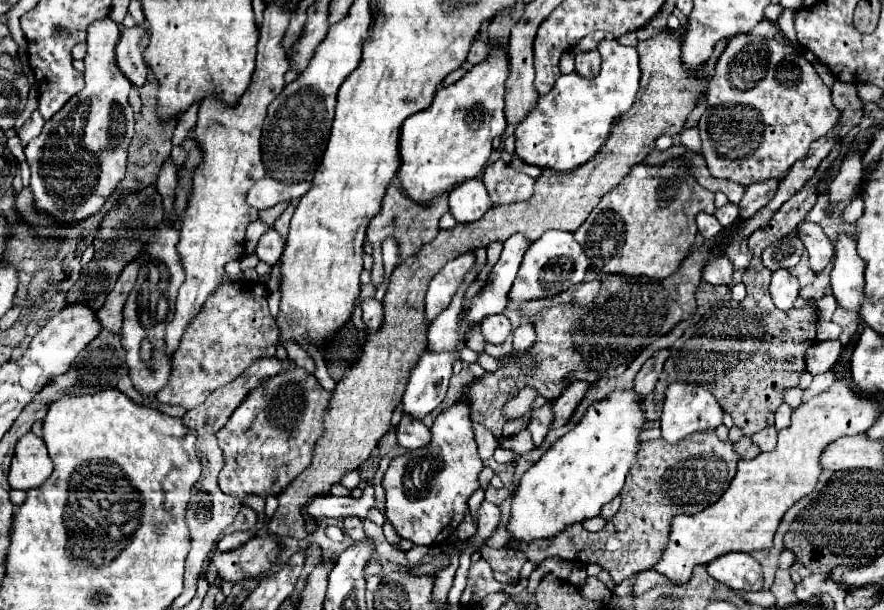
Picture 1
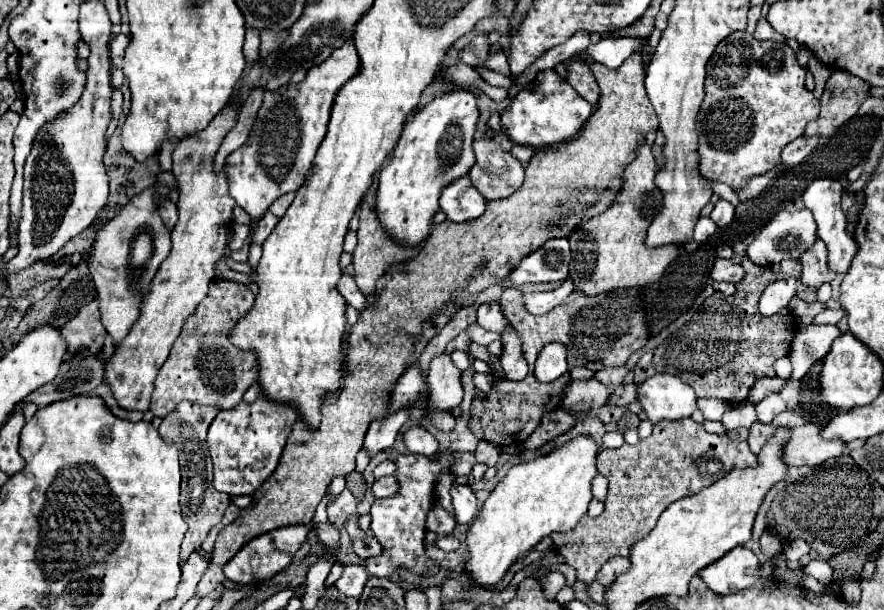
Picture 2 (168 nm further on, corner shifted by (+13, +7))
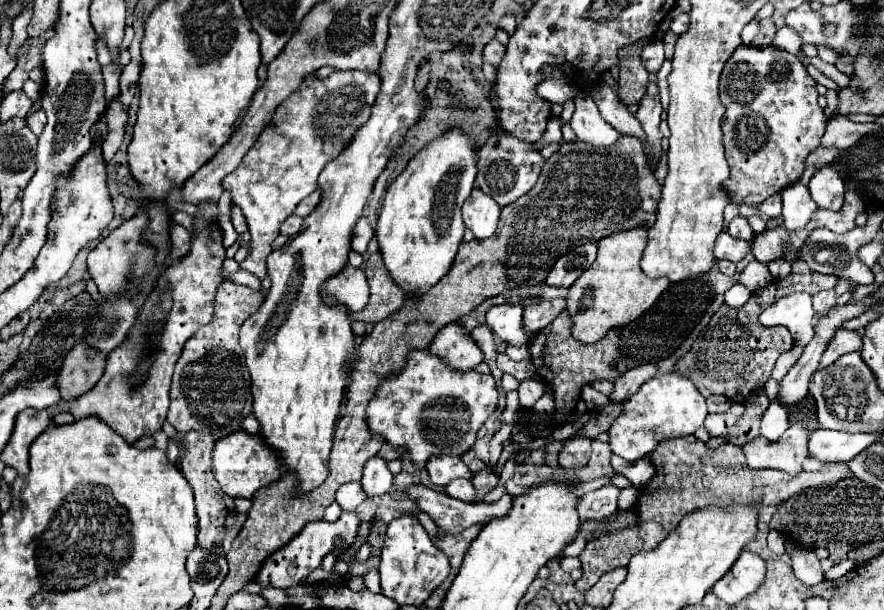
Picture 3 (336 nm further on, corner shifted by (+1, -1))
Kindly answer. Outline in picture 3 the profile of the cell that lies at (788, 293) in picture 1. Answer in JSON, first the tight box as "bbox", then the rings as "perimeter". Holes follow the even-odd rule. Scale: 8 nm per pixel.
{"bbox":[760,293,814,347],"perimeter":[[[794,293],[782,297],[760,315],[760,323],[766,327],[784,325],[792,333],[794,345],[798,347],[808,345],[808,341],[812,339],[814,333],[812,319],[814,309],[812,309],[812,297],[808,293]]]}

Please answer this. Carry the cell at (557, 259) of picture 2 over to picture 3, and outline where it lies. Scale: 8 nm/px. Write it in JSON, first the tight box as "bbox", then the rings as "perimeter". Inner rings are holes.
{"bbox":[546,243,596,287],"perimeter":[[[586,243],[560,257],[560,261],[556,261],[552,271],[548,273],[546,285],[570,287],[586,269],[592,267],[592,263],[596,261],[596,251],[596,243]]]}

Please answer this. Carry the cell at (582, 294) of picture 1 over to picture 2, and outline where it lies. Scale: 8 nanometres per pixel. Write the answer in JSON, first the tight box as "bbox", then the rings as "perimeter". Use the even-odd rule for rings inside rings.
{"bbox":[524,279,574,315],"perimeter":[[[566,279],[558,289],[548,291],[548,293],[528,293],[524,295],[524,305],[530,313],[542,315],[548,313],[550,309],[554,309],[556,305],[560,305],[570,293],[574,291],[574,281]]]}

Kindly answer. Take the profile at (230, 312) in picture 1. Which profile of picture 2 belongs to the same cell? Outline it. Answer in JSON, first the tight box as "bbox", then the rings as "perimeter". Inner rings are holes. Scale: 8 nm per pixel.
{"bbox":[150,279,258,417],"perimeter":[[[228,279],[212,281],[206,299],[184,323],[170,357],[158,371],[150,399],[150,411],[156,417],[166,417],[180,401],[216,405],[218,409],[232,409],[242,401],[244,391],[258,377],[258,359],[252,349],[242,351],[230,345],[230,331],[252,307],[254,293],[246,285]]]}

